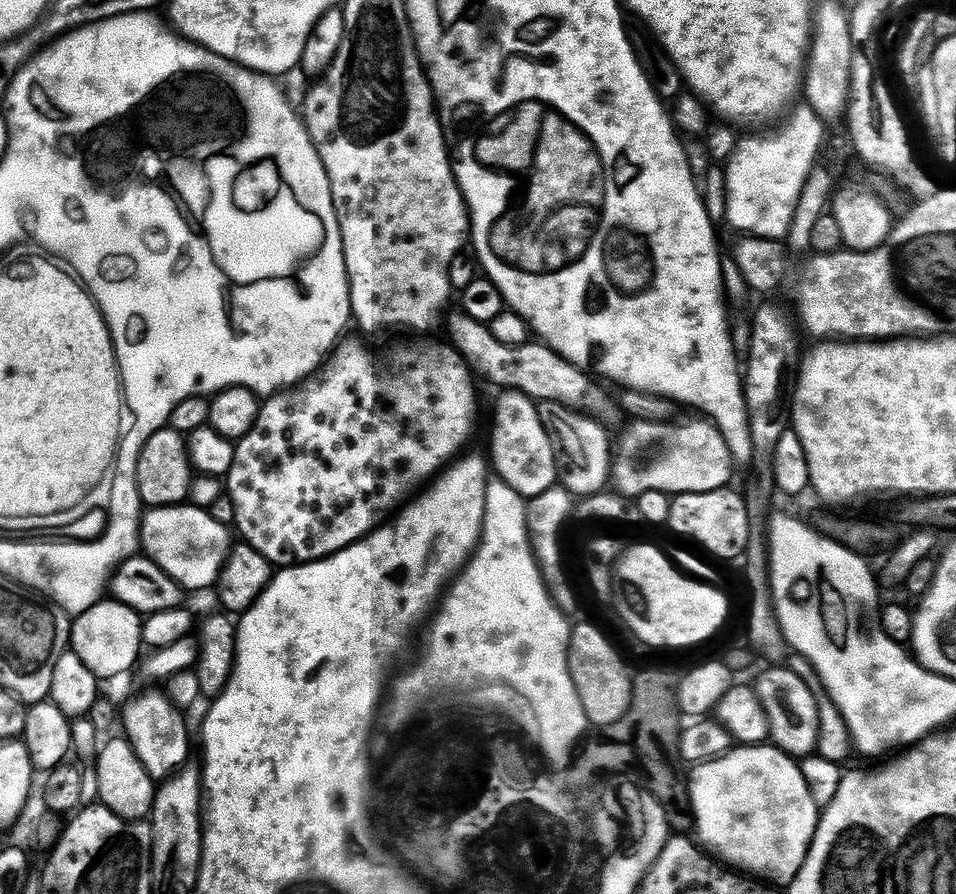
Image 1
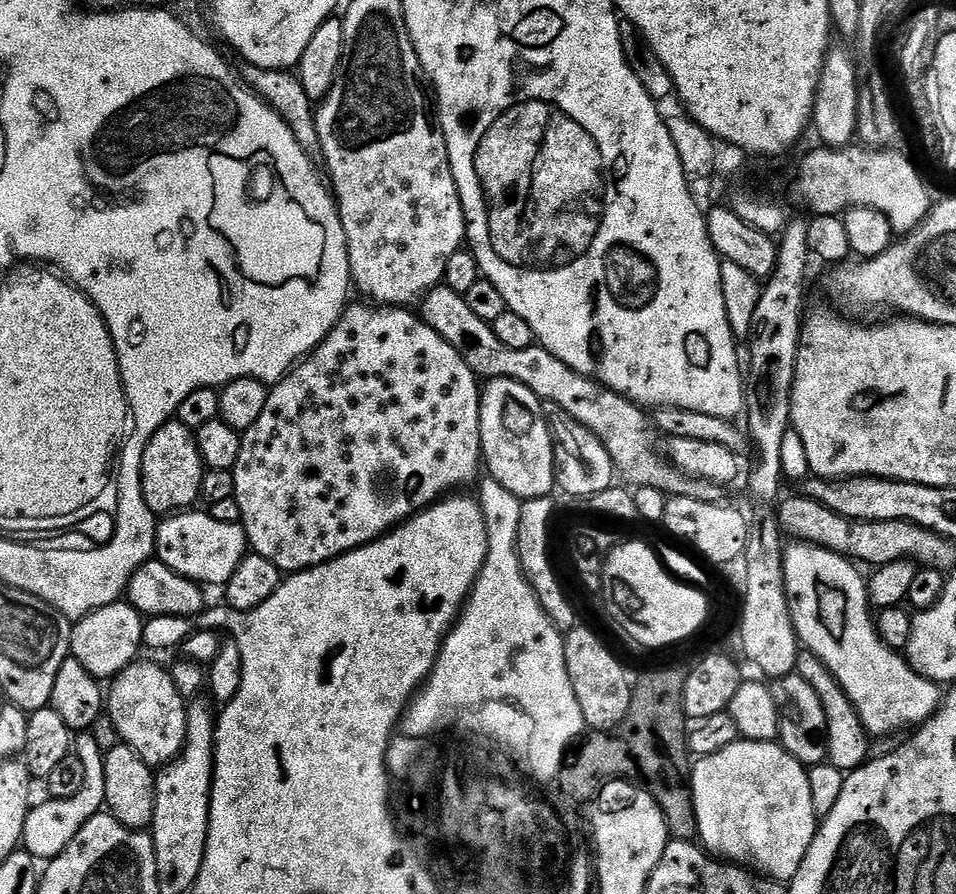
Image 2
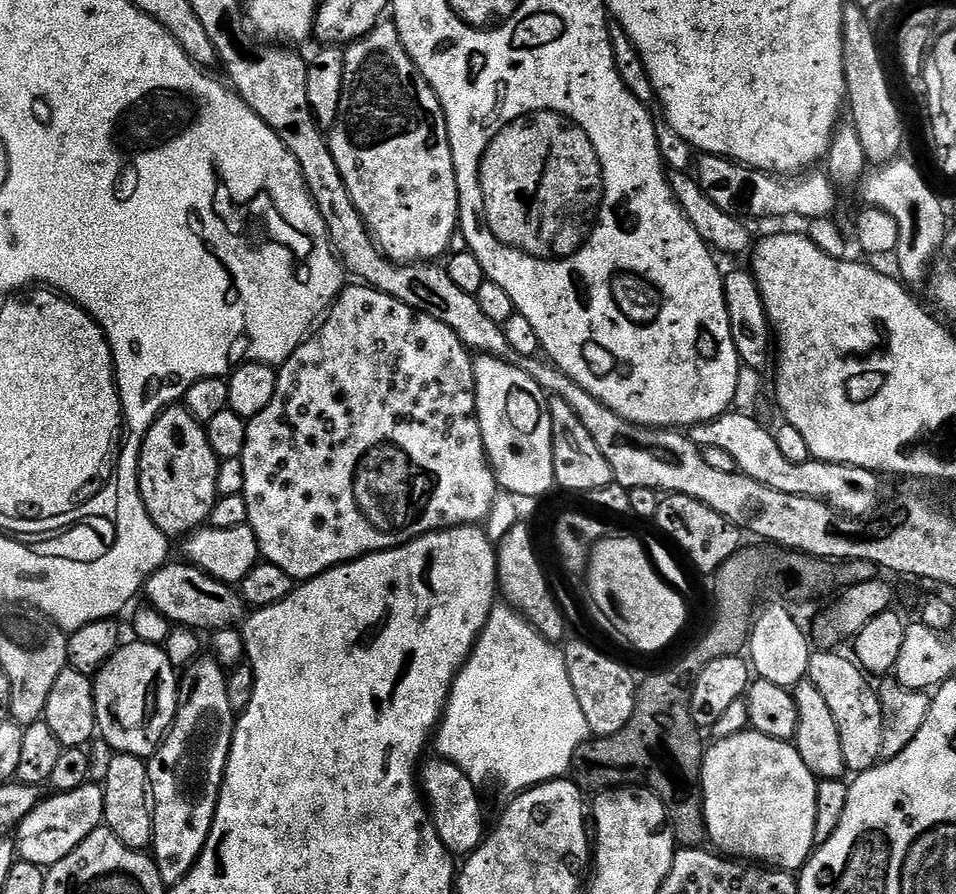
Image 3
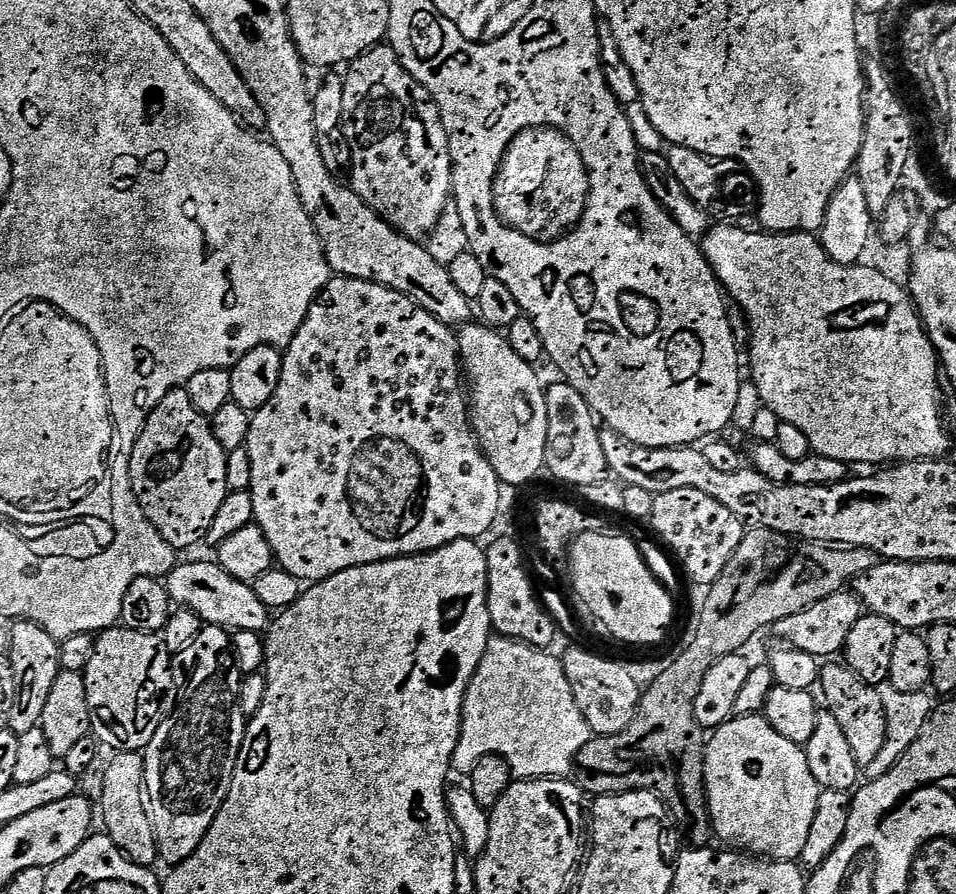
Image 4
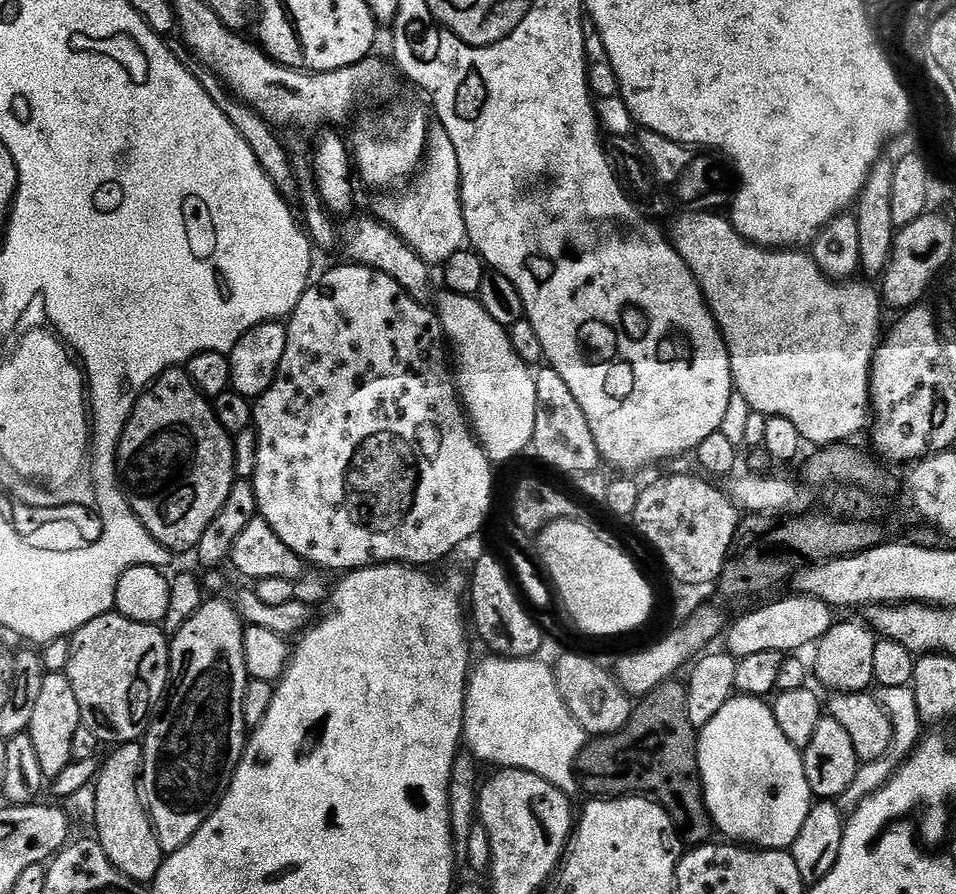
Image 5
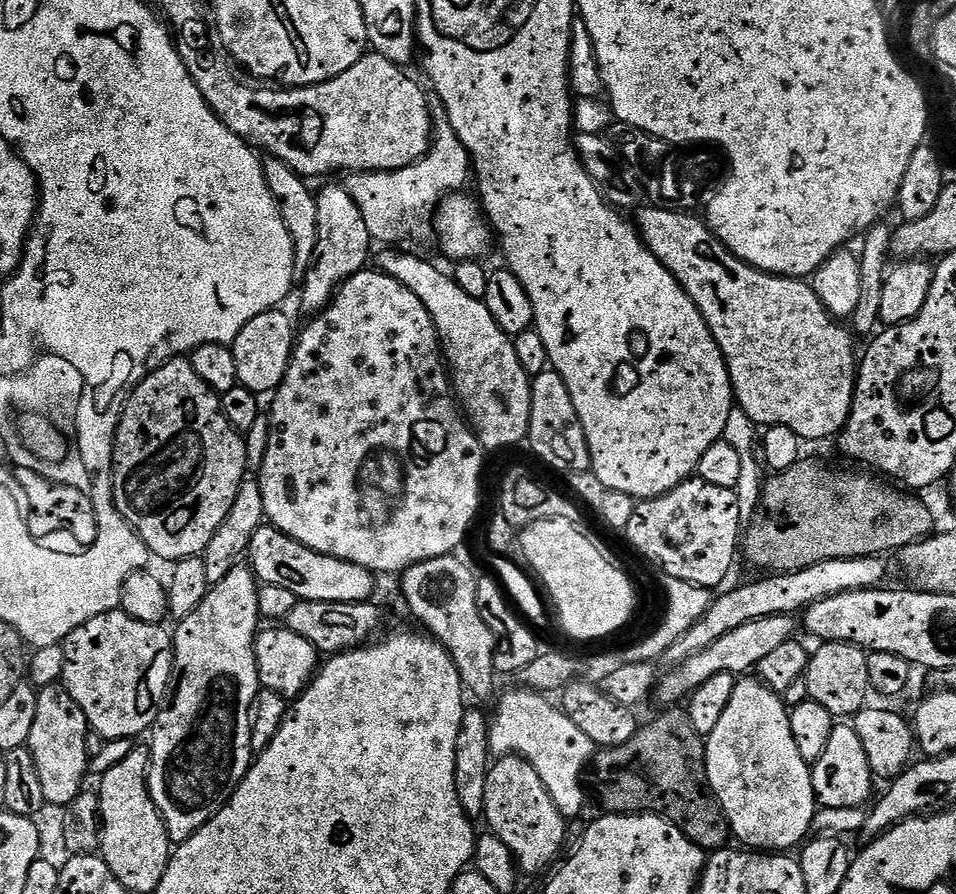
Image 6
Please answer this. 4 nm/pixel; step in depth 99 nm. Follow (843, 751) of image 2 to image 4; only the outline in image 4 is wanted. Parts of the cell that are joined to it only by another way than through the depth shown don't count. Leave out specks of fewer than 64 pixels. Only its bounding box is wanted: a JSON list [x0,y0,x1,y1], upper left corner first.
[818,662,886,769]

